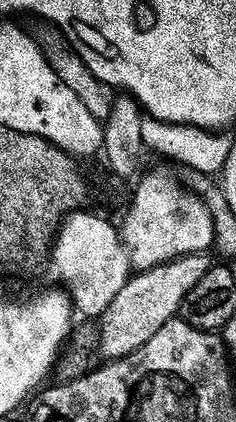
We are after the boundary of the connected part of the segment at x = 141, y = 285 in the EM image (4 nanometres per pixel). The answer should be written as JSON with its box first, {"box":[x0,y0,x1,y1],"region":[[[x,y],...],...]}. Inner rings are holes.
{"box":[98,253,212,361],"region":[[[192,253],[176,257],[175,260],[160,264],[148,271],[131,275],[120,292],[111,299],[110,306],[98,318],[100,325],[99,357],[113,361],[124,359],[150,340],[178,313],[180,304],[187,293],[194,288],[194,283],[205,274],[212,265],[212,260],[205,253]]]}

